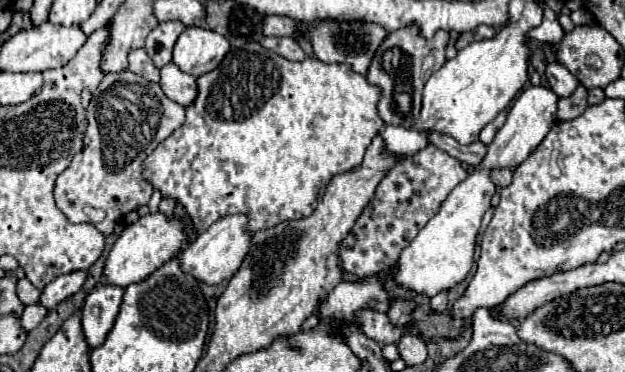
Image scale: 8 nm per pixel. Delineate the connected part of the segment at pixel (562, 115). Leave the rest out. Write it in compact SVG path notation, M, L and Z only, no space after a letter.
M578 85L578 89L570 95L558 101L558 121L572 121L574 117L580 117L588 109L586 103L586 87Z

